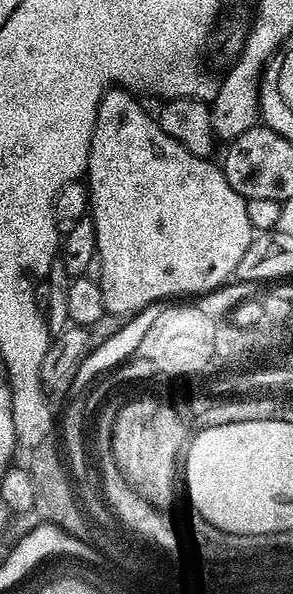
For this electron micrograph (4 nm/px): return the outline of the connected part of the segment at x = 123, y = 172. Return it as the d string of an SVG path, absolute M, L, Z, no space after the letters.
M119 87L107 89L102 95L96 112L86 174L90 216L96 232L98 269L100 265L98 280L102 291L102 303L107 312L127 313L129 315L135 315L139 309L144 309L147 305L154 304L155 301L164 301L167 297L180 297L183 293L203 295L224 285L235 274L238 263L242 260L242 254L246 252L246 247L250 247L254 236L250 218L246 215L248 203L242 195L238 195L238 191L234 191L234 187L230 187L230 183L226 183L223 168L217 162L215 165L215 160L199 157L190 151L186 151L186 147L182 147L182 143L178 143L178 139L166 135L166 131L162 131L159 120L153 114L151 117L132 97L135 96L129 90Z

